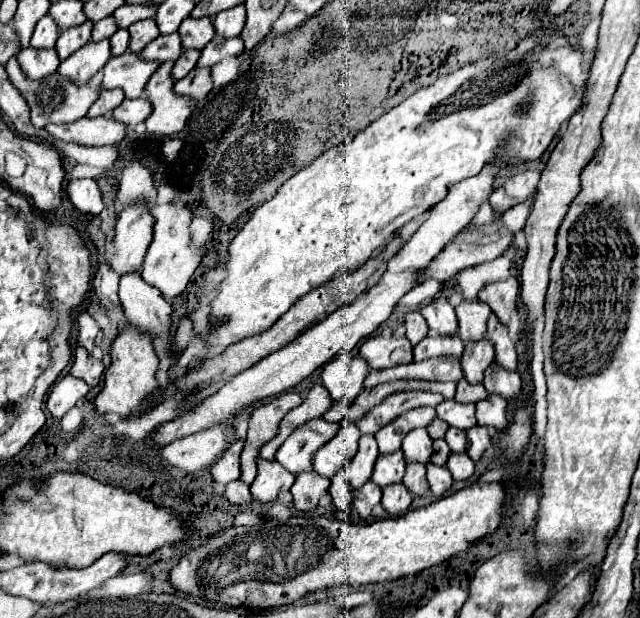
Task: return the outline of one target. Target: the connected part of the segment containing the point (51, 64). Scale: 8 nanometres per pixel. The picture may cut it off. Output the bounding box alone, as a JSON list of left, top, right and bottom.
[18,48,60,80]

